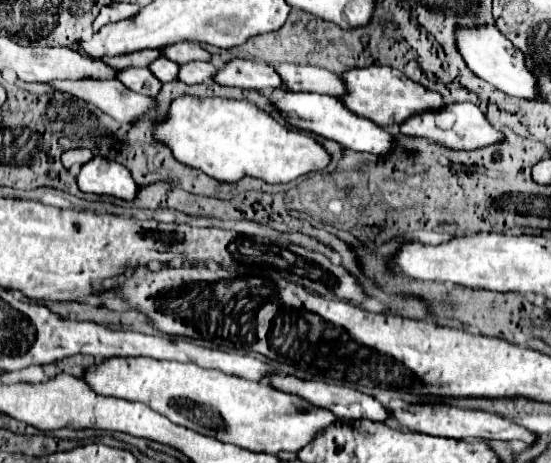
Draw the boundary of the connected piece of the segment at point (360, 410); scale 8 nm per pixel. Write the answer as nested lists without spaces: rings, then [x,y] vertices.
[[[270,373],[268,375],[268,381],[272,387],[280,389],[280,391],[286,391],[286,393],[294,393],[294,395],[300,395],[302,399],[306,399],[308,403],[316,403],[320,407],[326,407],[330,409],[336,417],[340,419],[372,419],[372,421],[388,421],[390,419],[390,413],[382,407],[380,401],[360,393],[360,391],[354,391],[354,389],[348,389],[348,387],[342,387],[342,385],[330,385],[330,383],[324,383],[324,381],[306,381],[306,379],[298,379],[294,375],[282,375],[282,373]]]

